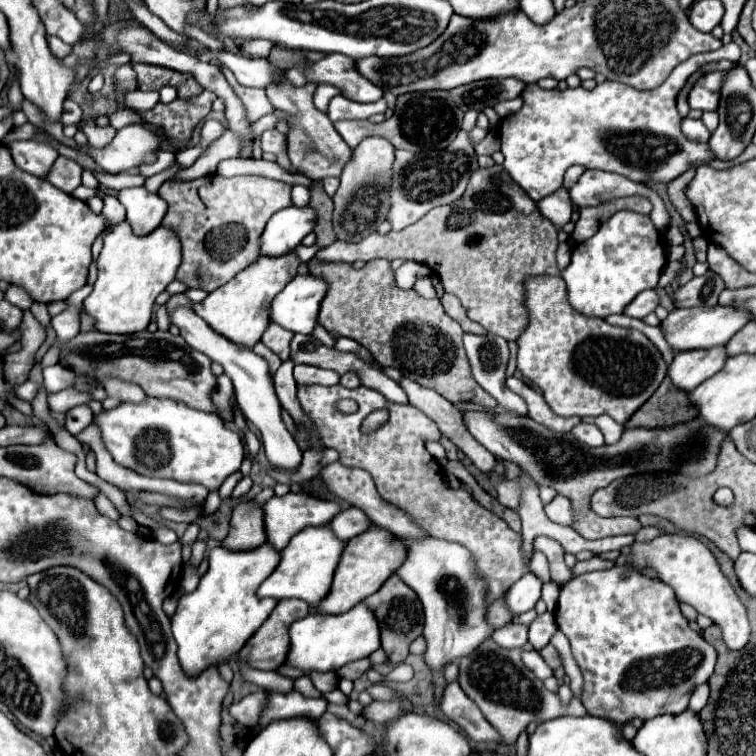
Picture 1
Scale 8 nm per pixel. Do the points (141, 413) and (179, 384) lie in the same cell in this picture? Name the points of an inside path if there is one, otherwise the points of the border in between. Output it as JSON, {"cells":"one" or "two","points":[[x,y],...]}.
{"cells":"two","points":[[146,397],[182,402],[184,405],[189,406],[189,408],[221,416]]}

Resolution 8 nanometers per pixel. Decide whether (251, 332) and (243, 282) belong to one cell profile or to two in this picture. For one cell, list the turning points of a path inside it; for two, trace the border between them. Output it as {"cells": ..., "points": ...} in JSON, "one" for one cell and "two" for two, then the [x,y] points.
{"cells":"one","points":[[242,307]]}

